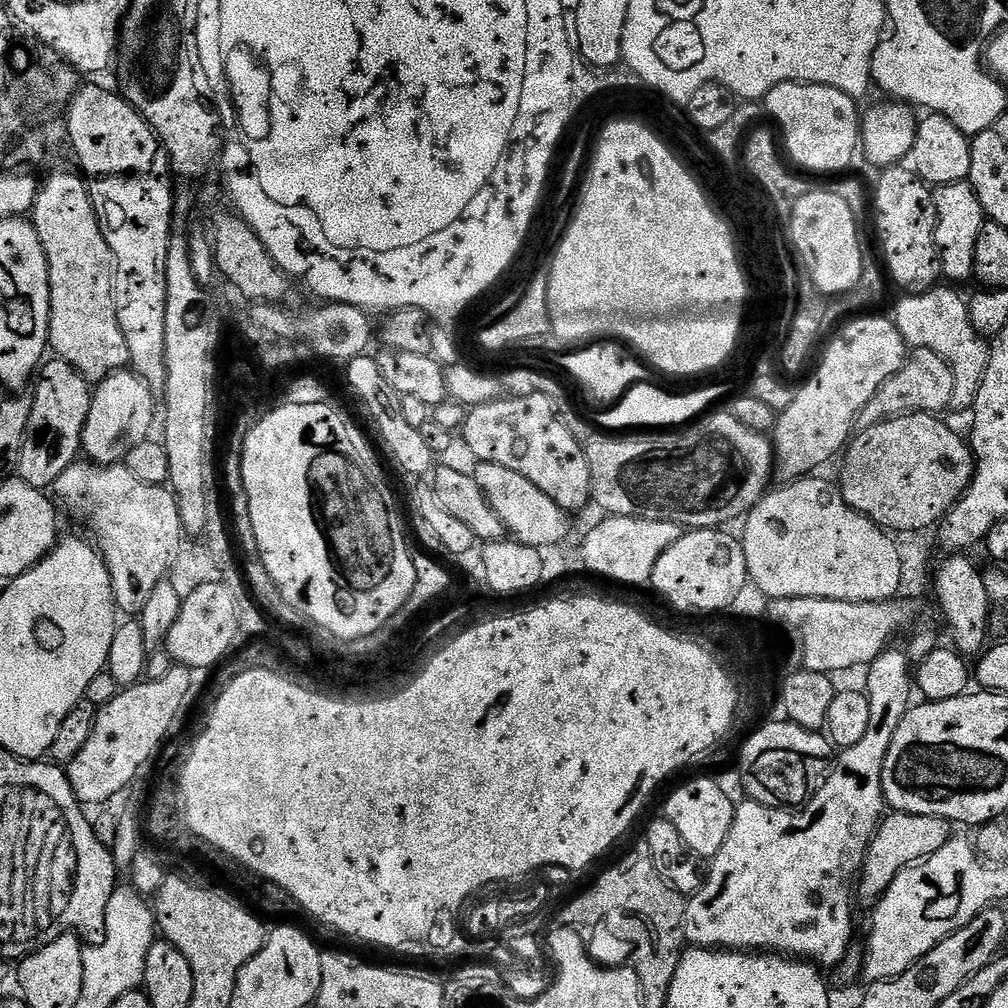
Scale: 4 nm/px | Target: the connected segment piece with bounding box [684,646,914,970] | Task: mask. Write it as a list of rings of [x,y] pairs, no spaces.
[[[889,646],[884,649],[878,658],[874,658],[872,664],[867,665],[868,701],[870,702],[870,726],[861,740],[854,746],[843,749],[835,757],[834,767],[824,779],[824,785],[812,795],[812,799],[799,810],[787,808],[771,808],[760,804],[757,800],[744,798],[736,804],[734,822],[730,826],[730,834],[726,834],[726,842],[722,842],[722,850],[718,850],[716,856],[711,857],[712,869],[707,869],[704,877],[704,885],[695,892],[687,901],[684,909],[684,939],[689,945],[702,948],[715,948],[717,950],[763,950],[769,954],[783,954],[789,958],[803,958],[824,970],[835,969],[843,961],[848,952],[852,939],[852,904],[854,906],[854,885],[860,875],[864,856],[871,844],[872,836],[879,827],[882,817],[886,812],[886,801],[882,790],[882,766],[886,762],[886,754],[890,750],[890,742],[894,738],[894,730],[898,730],[898,722],[907,714],[910,701],[908,695],[914,692],[914,668],[908,659],[907,651],[902,647]]]

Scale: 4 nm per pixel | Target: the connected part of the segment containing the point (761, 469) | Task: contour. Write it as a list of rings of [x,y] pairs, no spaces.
[[[728,410],[705,414],[695,423],[698,432],[734,432],[734,446],[726,446],[726,452],[720,450],[714,458],[712,442],[702,442],[692,452],[679,430],[672,436],[652,436],[652,440],[603,440],[593,435],[592,441],[584,444],[584,453],[590,466],[594,504],[608,516],[674,522],[684,530],[723,529],[731,520],[747,517],[774,480],[771,439],[763,432],[750,430],[750,426],[742,426]]]

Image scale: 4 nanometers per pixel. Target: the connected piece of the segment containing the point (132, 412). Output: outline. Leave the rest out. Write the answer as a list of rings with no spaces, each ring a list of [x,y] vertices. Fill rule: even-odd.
[[[121,370],[95,385],[88,421],[84,427],[82,452],[93,464],[119,464],[134,446],[153,435],[152,423],[158,420],[158,404],[152,401],[153,389],[131,370]]]

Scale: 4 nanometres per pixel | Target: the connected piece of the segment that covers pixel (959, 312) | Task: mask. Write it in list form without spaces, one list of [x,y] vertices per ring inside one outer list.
[[[937,286],[928,292],[901,295],[901,300],[896,304],[894,323],[909,349],[934,350],[934,354],[938,354],[938,358],[950,366],[950,374],[954,374],[951,411],[967,413],[978,398],[978,390],[986,374],[990,344],[978,330],[974,330],[970,322],[968,300],[960,297],[952,288],[955,287]]]

